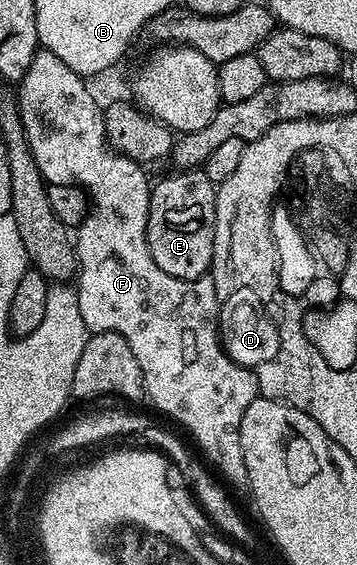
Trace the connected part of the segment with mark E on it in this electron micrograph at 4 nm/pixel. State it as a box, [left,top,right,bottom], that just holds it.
[147,170,217,280]

